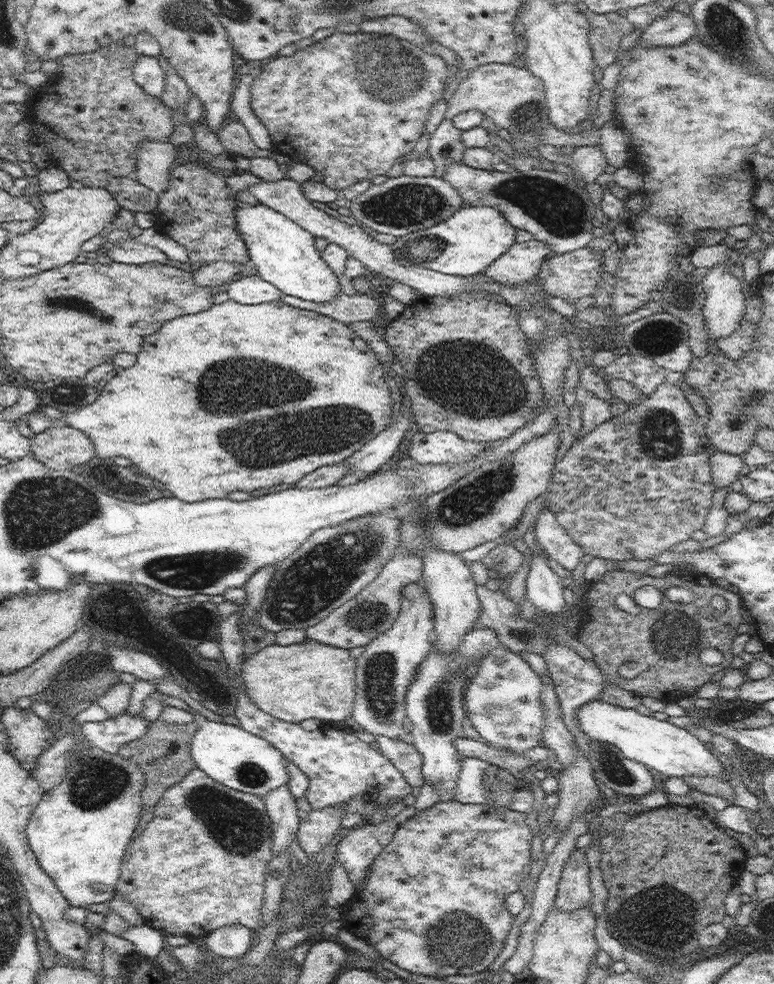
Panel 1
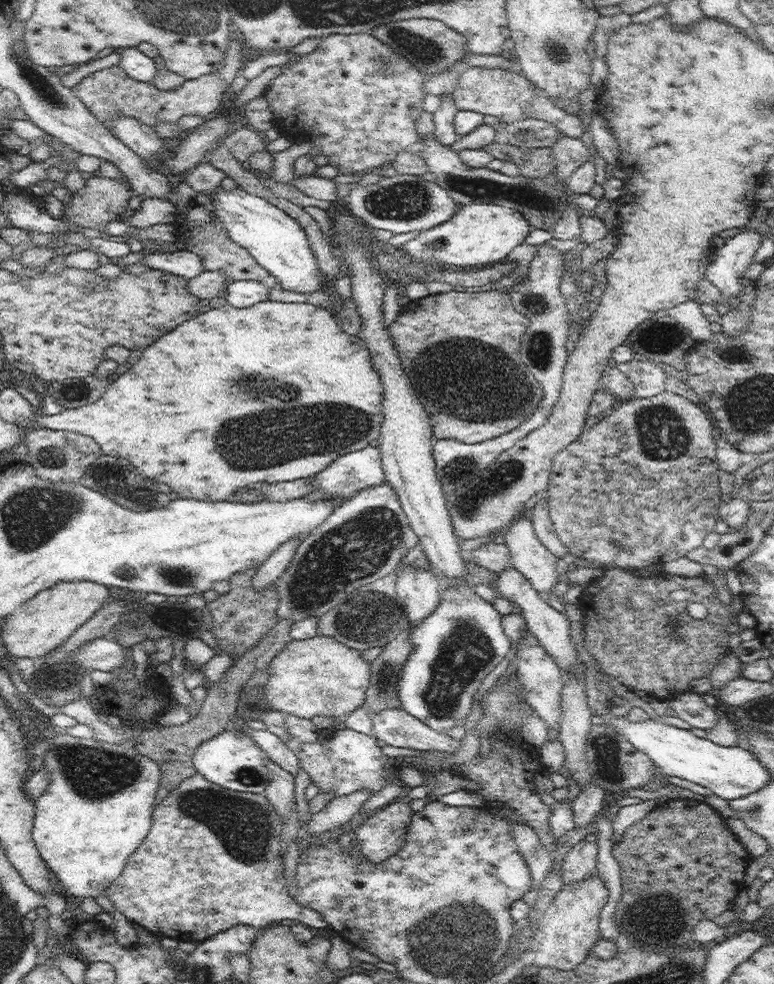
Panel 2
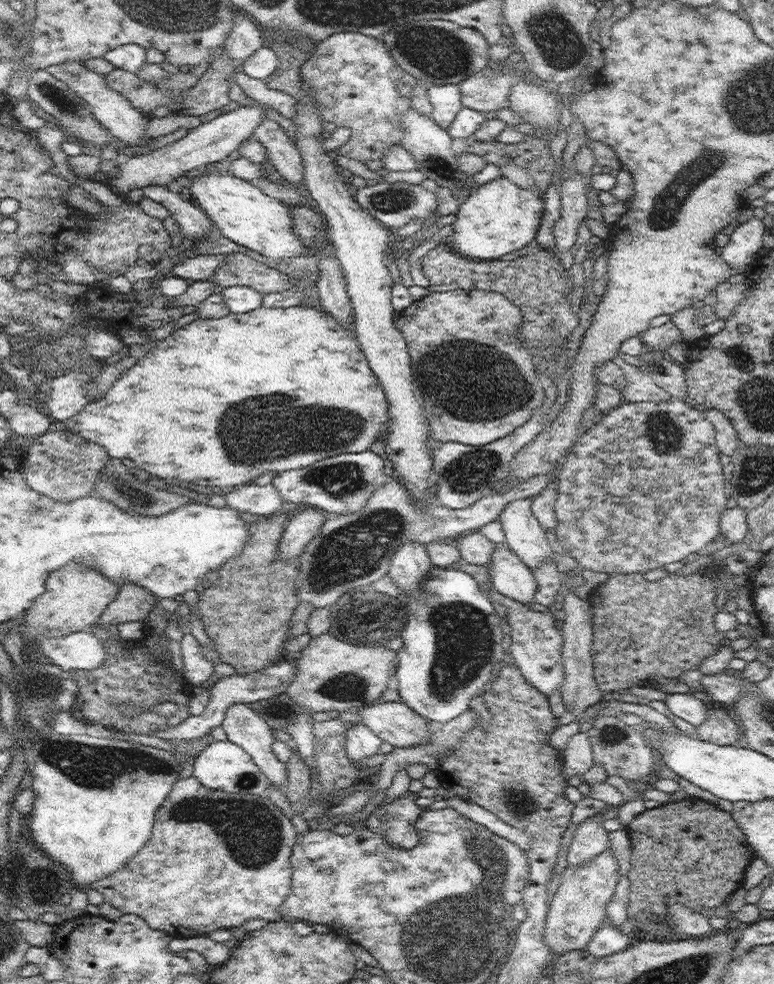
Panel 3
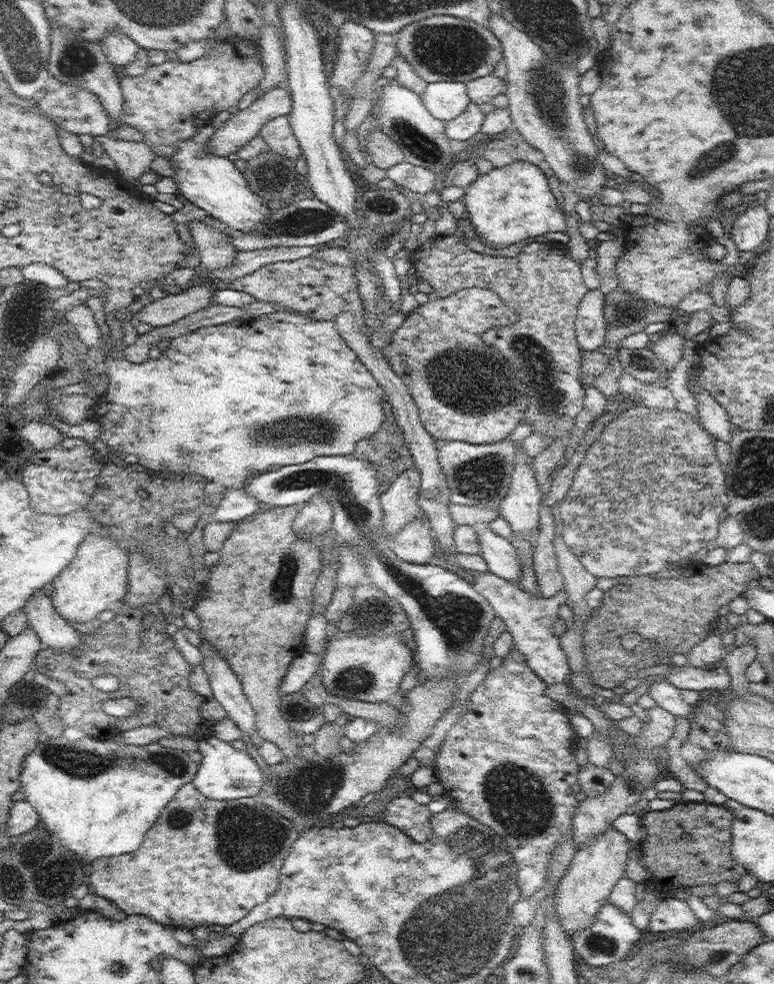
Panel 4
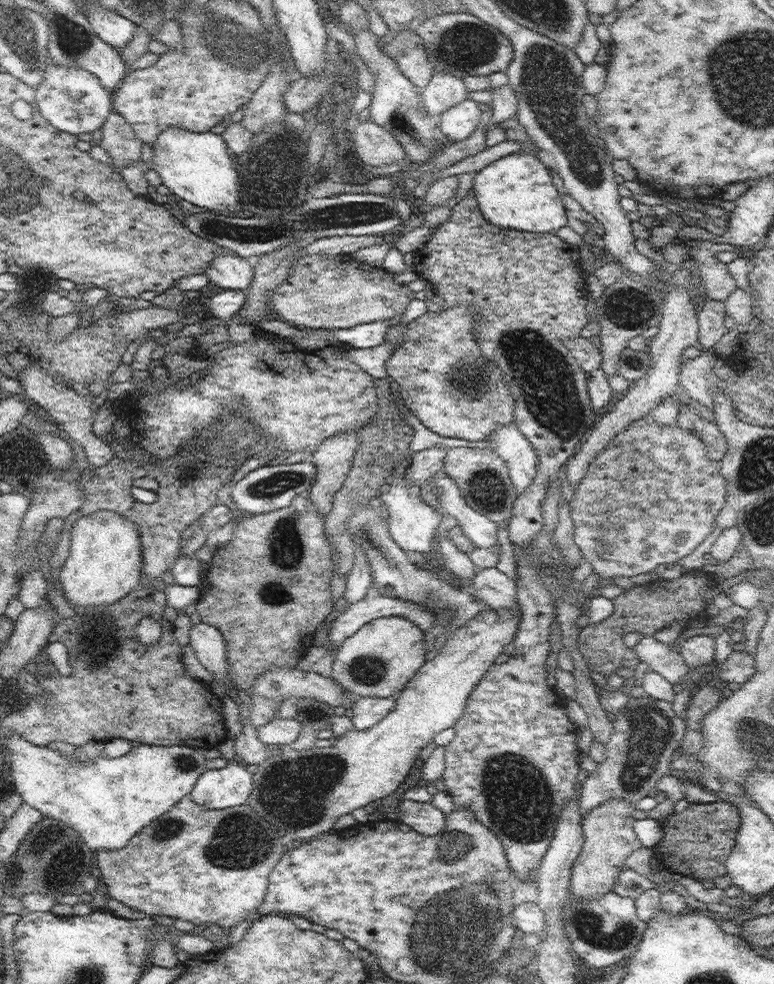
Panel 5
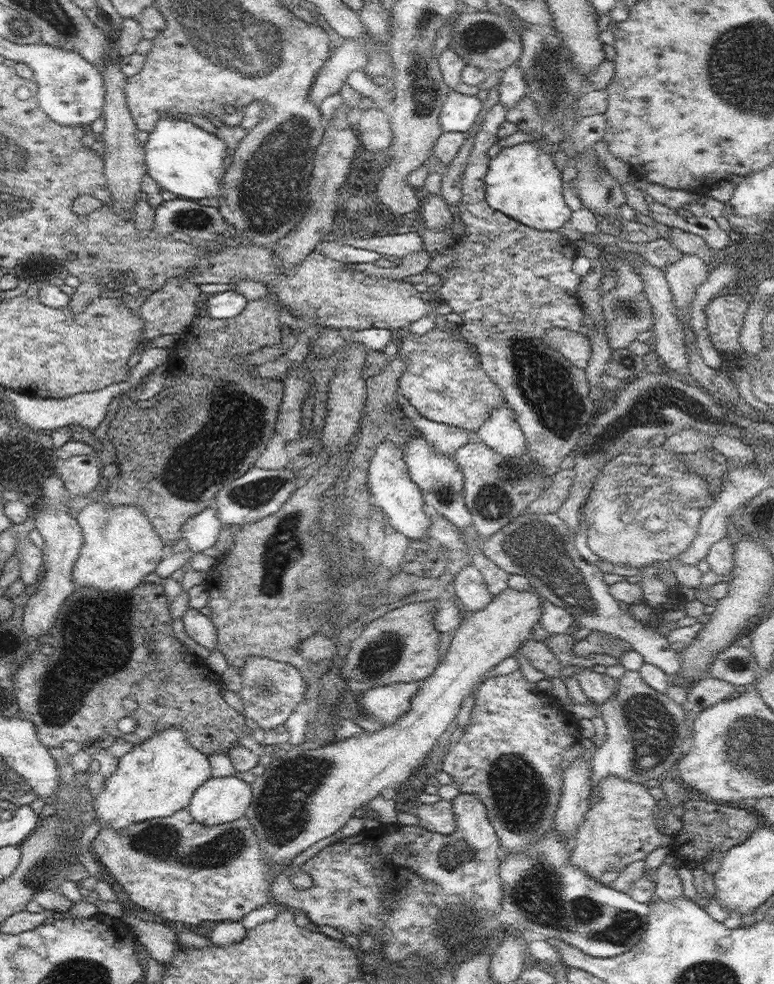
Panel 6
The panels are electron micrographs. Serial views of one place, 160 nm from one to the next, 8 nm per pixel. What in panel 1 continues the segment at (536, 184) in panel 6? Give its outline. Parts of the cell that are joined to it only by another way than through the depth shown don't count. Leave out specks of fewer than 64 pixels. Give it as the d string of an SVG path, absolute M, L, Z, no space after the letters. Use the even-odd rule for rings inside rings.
M465 205L433 227L398 236L391 245L396 260L447 275L475 278L498 260L516 242L517 228L493 206Z

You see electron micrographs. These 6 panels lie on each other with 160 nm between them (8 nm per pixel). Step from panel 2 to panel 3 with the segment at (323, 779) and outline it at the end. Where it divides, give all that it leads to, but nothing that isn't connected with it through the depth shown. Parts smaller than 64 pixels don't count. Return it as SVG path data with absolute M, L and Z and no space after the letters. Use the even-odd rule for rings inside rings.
M364 723L353 724L346 733L345 752L348 758L356 764L378 753L382 742L383 740Z

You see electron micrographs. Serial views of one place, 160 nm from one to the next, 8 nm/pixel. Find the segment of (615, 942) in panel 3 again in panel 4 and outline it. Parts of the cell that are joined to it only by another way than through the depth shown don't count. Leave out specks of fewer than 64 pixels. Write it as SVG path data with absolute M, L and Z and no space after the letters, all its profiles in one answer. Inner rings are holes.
M610 903L602 906L591 925L590 928L576 930L572 940L577 958L582 958L590 966L607 966L612 965L613 962L626 960L628 956L632 956L630 948L641 937L640 929L634 926L630 913L620 910L618 906Z

